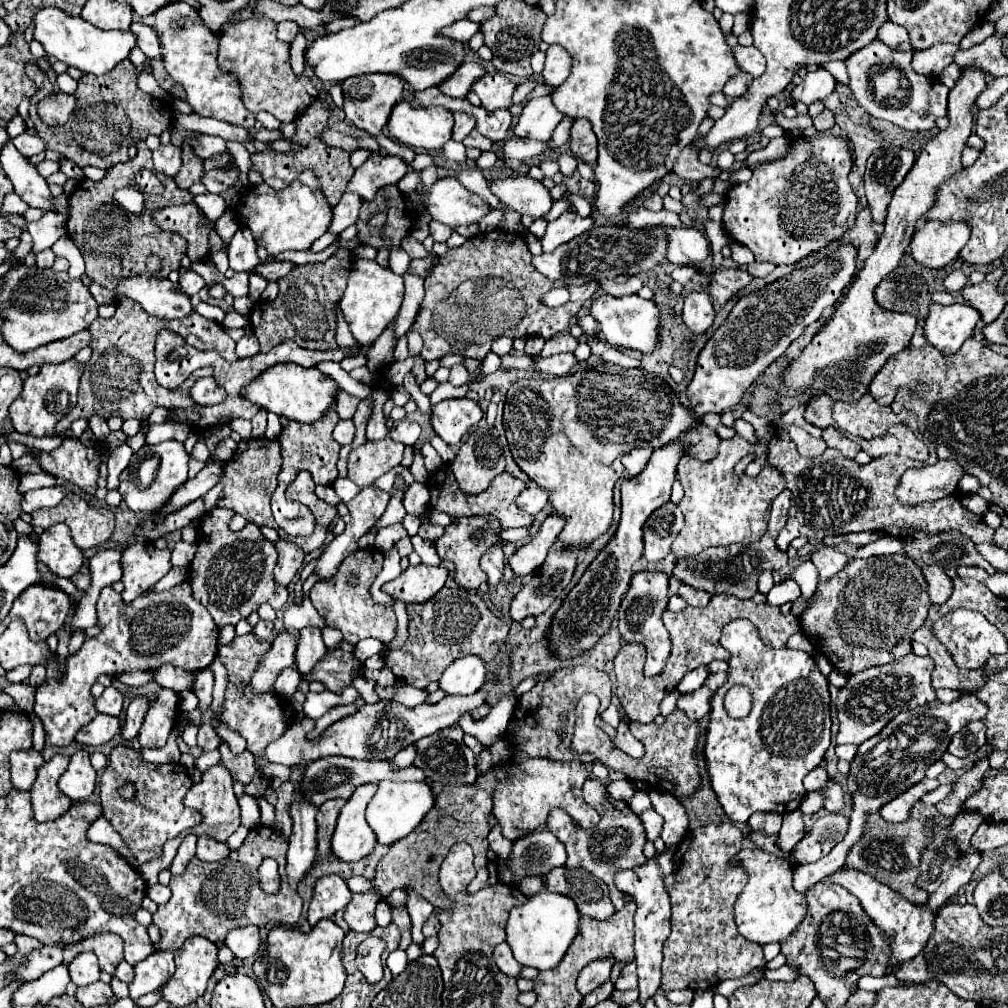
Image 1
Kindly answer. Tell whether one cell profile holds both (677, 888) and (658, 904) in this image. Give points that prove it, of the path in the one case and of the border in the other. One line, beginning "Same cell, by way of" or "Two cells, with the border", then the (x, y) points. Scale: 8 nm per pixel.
Two cells, with the border (663, 959), (663, 947), (671, 932), (670, 899), (664, 886), (664, 880), (667, 875), (673, 872), (672, 854), (674, 854), (675, 849)

